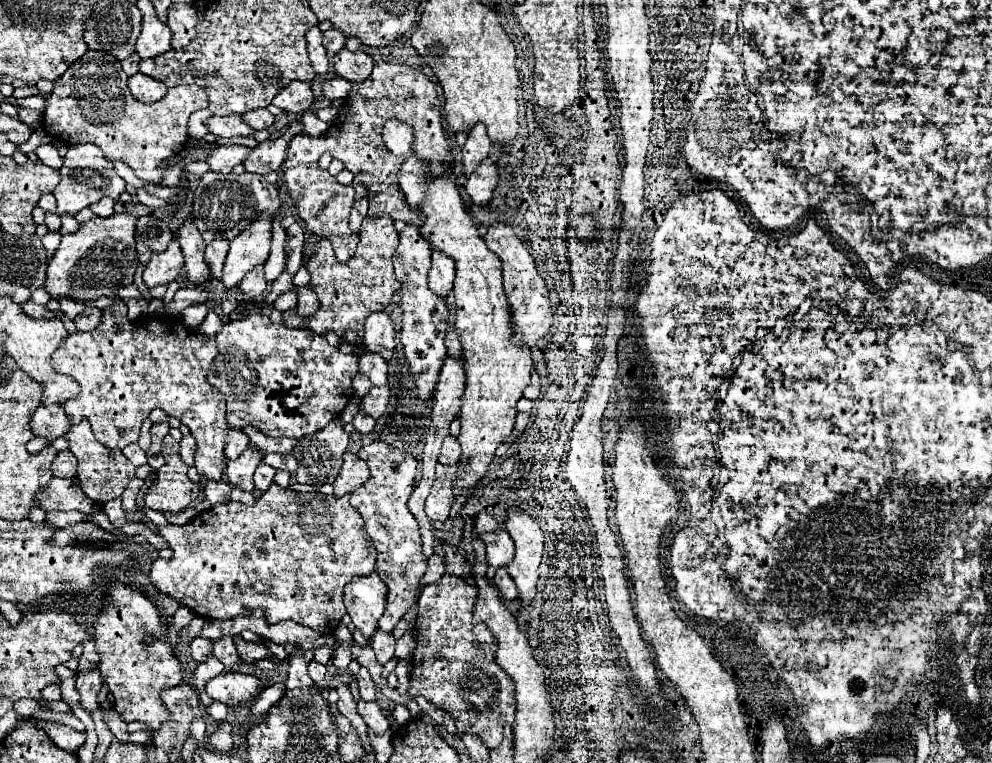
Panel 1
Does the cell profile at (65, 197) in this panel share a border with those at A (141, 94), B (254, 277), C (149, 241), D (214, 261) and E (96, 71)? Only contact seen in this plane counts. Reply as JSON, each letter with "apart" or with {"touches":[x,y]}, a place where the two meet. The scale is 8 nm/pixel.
{"A":"apart","B":"apart","C":"apart","D":"apart","E":{"touches":[94,145]}}

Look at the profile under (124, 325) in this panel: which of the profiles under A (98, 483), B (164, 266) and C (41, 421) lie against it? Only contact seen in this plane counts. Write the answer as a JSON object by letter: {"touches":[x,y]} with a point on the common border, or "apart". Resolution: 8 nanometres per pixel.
{"A":{"touches":[94,434]},"B":"apart","C":{"touches":[66,414]}}

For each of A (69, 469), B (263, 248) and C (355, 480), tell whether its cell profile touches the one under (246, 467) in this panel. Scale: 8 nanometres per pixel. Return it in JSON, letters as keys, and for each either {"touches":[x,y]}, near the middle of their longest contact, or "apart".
{"A":"apart","B":"apart","C":"apart"}

